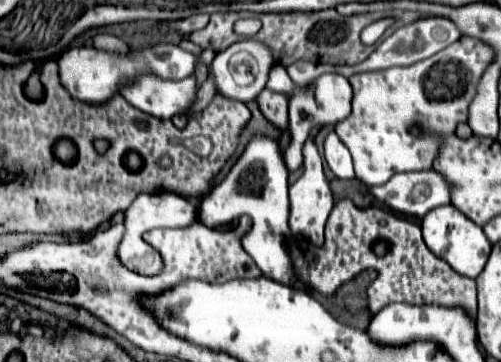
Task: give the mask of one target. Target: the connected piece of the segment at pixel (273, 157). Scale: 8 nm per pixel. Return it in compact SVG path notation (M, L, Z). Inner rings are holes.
M255 137L249 141L245 153L233 165L229 175L201 201L199 219L207 227L227 225L241 215L251 215L253 225L241 237L241 247L253 257L257 267L265 273L265 277L293 285L297 281L291 265L291 257L287 255L285 239L291 235L289 231L289 195L287 195L287 167L283 163L283 155L279 153L277 141L269 137Z

